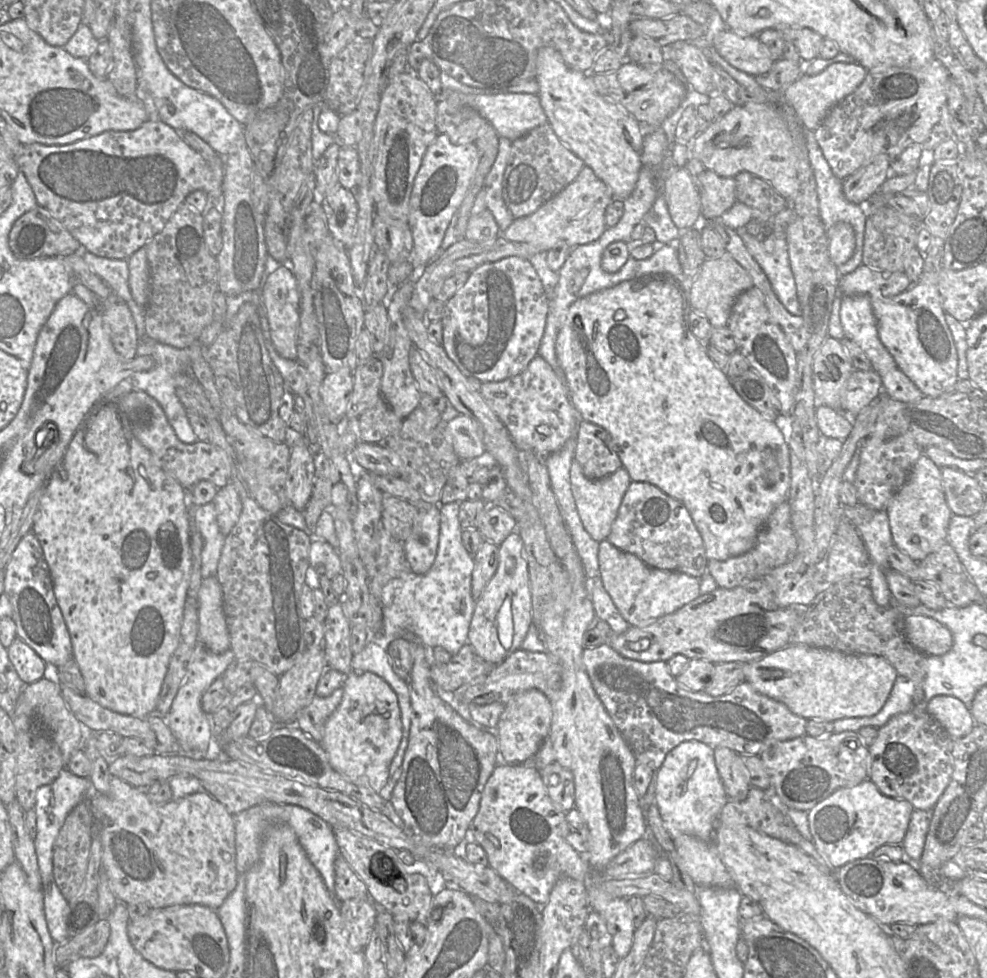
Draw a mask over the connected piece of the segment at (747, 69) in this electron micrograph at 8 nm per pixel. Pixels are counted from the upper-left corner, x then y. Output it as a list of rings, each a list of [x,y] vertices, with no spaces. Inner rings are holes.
[[[730,29],[715,37],[713,47],[734,68],[755,78],[768,73],[775,63],[756,36],[742,37]]]

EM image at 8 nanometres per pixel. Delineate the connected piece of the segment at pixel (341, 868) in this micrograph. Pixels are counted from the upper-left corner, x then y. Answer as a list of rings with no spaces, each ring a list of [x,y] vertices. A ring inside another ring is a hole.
[[[341,855],[334,861],[334,872],[335,898],[339,903],[368,896],[365,883],[356,875]]]

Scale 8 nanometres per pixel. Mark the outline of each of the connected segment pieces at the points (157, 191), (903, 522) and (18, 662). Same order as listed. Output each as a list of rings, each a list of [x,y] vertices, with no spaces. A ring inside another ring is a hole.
[[[147,121],[133,131],[107,131],[77,142],[66,145],[44,145],[33,143],[21,146],[16,155],[16,162],[20,171],[25,175],[31,186],[37,204],[47,209],[53,217],[58,219],[64,227],[76,238],[84,251],[96,256],[111,259],[128,259],[135,251],[144,247],[165,226],[166,222],[185,202],[185,198],[193,191],[204,191],[212,204],[219,204],[222,198],[222,183],[224,178],[223,166],[209,166],[204,158],[193,150],[173,127],[159,121]]]
[[[923,454],[915,463],[908,480],[887,505],[886,512],[894,545],[919,562],[947,542],[952,512],[947,504],[941,468]]]
[[[16,637],[7,648],[7,652],[24,683],[30,684],[44,677],[46,662],[23,640]]]

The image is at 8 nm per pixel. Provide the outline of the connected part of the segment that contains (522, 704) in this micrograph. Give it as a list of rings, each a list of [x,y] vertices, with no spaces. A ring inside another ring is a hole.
[[[537,689],[524,691],[509,701],[500,715],[497,730],[499,753],[508,764],[522,764],[536,755],[546,737],[550,737],[551,700]]]

